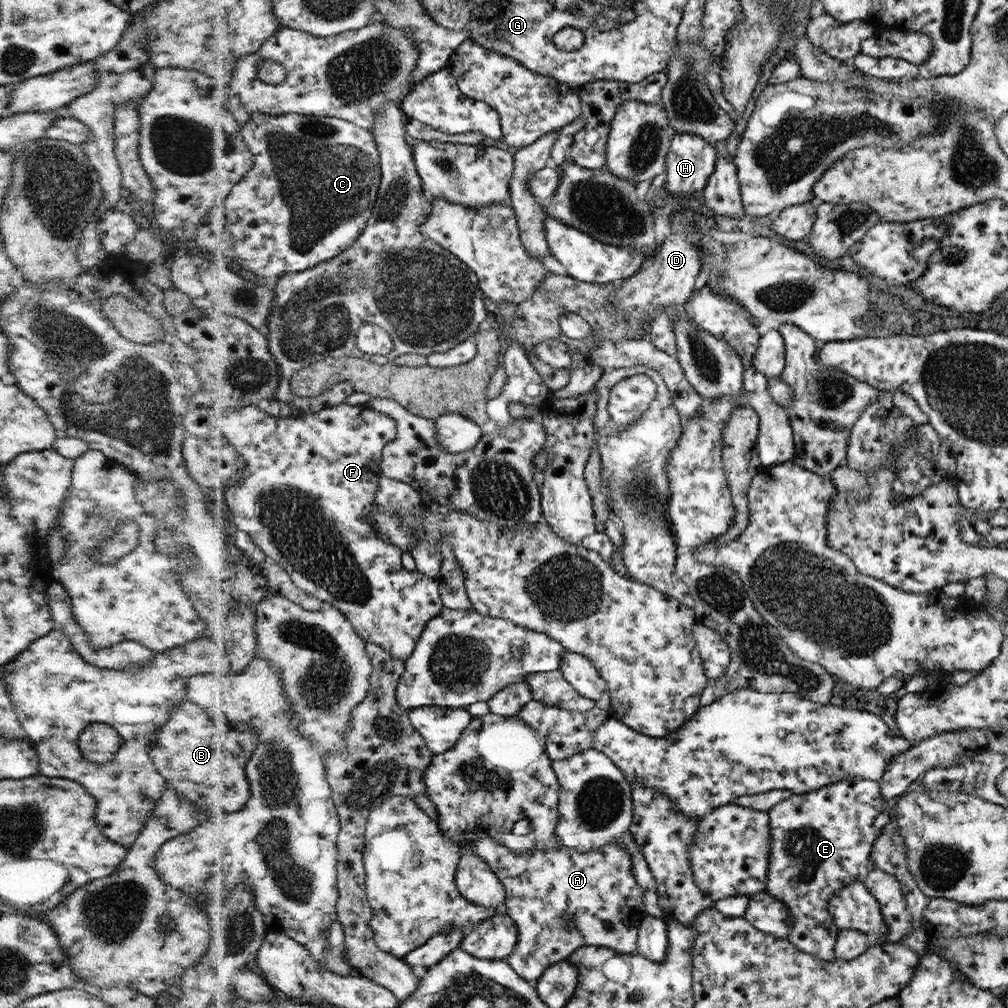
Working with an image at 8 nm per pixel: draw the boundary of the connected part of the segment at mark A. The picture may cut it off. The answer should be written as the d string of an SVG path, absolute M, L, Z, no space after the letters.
M480 837L472 841L470 850L474 852L488 867L491 872L497 877L497 880L504 888L504 905L506 906L506 915L511 917L519 929L518 942L515 944L515 950L507 957L506 962L513 970L519 974L525 981L533 983L544 975L544 971L561 960L567 960L568 957L581 947L603 947L613 952L626 954L631 956L636 952L636 935L640 920L644 918L644 889L637 884L635 875L632 872L631 856L628 855L627 849L621 844L607 844L604 847L596 848L591 852L577 852L576 849L560 846L559 848L536 848L530 852L513 852L511 848L500 844L499 839L495 837Z

